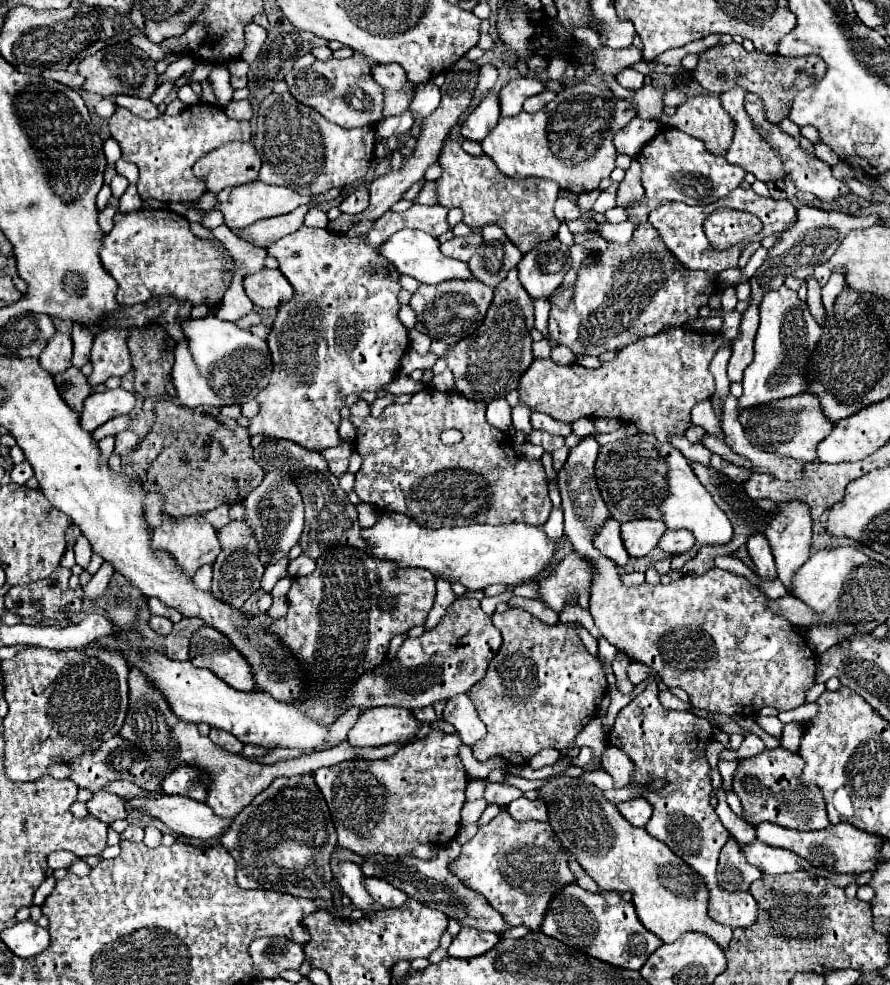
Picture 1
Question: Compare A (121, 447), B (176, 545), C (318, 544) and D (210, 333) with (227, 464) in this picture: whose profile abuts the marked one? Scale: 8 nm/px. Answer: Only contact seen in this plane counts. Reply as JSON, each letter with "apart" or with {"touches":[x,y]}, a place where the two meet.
{"A":{"touches":[136,447]},"B":{"touches":[184,516]},"C":{"touches":[257,462]},"D":{"touches":[196,407]}}

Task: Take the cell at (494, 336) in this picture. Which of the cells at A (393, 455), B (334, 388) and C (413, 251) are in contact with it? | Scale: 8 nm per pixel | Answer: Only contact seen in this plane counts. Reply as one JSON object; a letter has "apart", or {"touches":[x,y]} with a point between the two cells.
{"A":{"touches":[469,398]},"B":"apart","C":"apart"}

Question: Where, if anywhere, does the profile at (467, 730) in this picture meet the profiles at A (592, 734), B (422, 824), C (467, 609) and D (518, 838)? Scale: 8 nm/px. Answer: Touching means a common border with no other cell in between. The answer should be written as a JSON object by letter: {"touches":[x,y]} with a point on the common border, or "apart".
{"A":"apart","B":{"touches":[459,737]},"C":{"touches":[458,694]},"D":"apart"}

